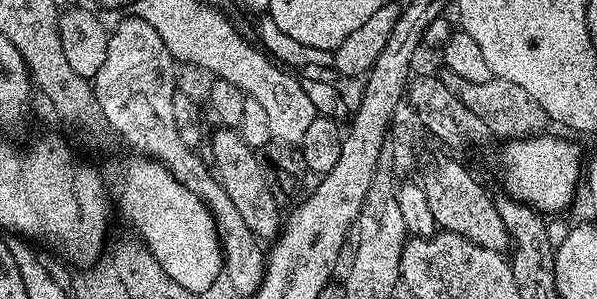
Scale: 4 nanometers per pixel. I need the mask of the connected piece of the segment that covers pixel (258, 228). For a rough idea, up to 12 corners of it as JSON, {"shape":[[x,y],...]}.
{"shape":[[238,130],[210,139],[213,174],[260,241],[278,239],[281,204]]}

